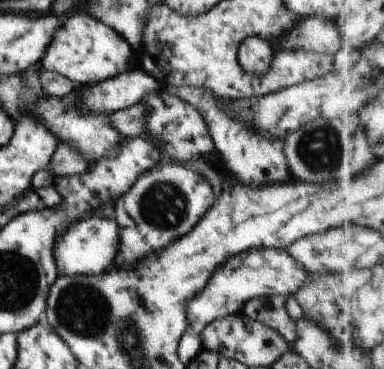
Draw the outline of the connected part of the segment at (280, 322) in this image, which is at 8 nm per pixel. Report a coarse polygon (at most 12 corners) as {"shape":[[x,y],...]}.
{"shape":[[279,295],[251,298],[241,314],[271,326],[292,345],[297,324]]}

